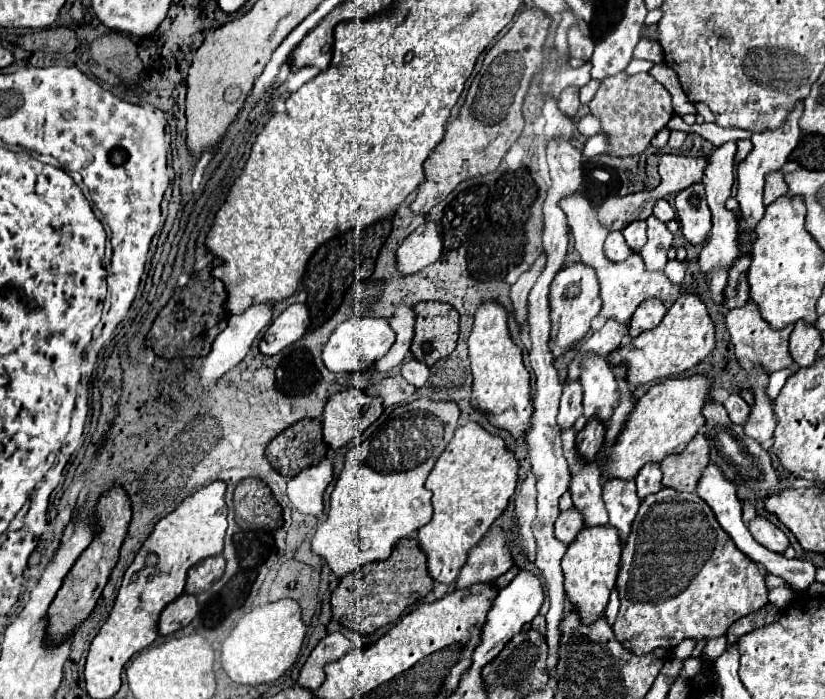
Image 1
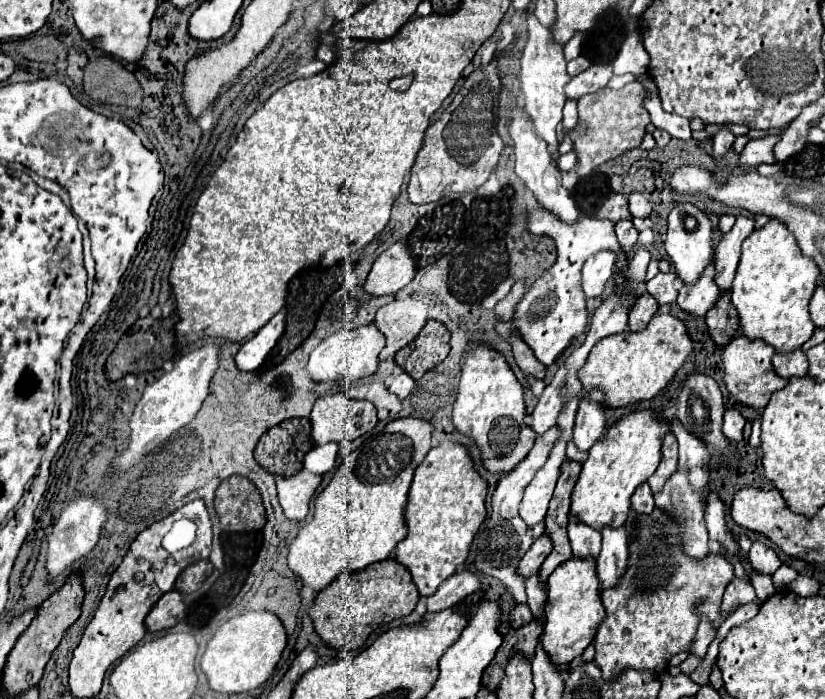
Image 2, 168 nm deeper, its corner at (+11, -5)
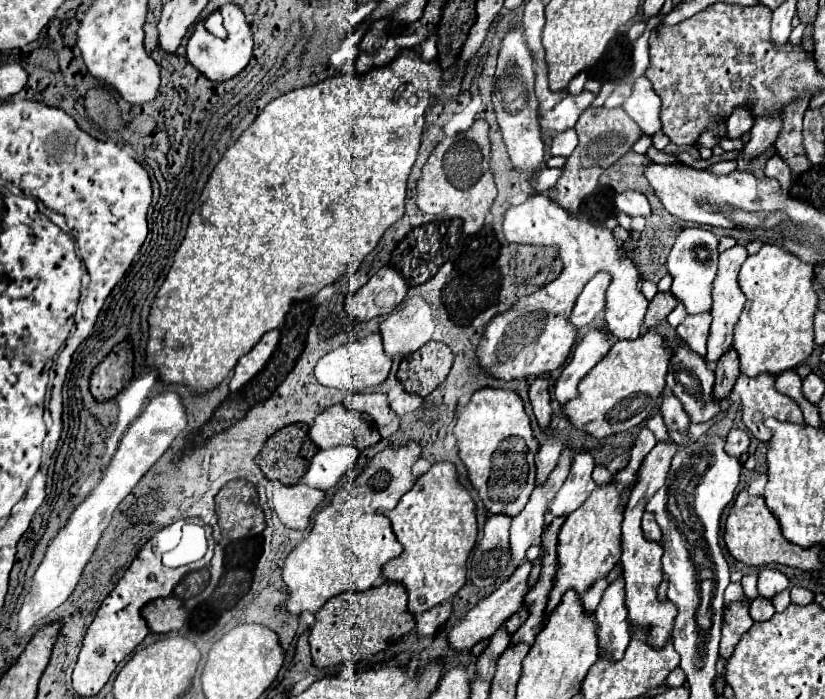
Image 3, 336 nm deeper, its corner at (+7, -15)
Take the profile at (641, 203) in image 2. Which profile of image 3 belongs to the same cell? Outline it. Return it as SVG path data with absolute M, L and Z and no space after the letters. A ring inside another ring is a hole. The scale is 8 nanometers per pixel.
M624 190L616 196L616 208L618 212L624 212L628 216L650 216L650 204L642 192L636 190Z

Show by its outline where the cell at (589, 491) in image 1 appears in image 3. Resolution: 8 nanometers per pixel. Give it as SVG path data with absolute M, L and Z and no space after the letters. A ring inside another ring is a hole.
M600 578L600 580L582 596L582 606L584 606L584 612L586 612L586 614L594 614L594 612L596 612L598 604L600 604L600 598L602 598L602 594L604 594L604 590L606 590L606 586L608 586L606 578Z

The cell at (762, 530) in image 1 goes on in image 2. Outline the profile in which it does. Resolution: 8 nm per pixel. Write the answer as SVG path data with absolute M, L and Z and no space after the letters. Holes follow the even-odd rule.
M756 540L750 548L750 564L760 574L774 574L780 566L780 558L772 548L768 548L764 542Z

